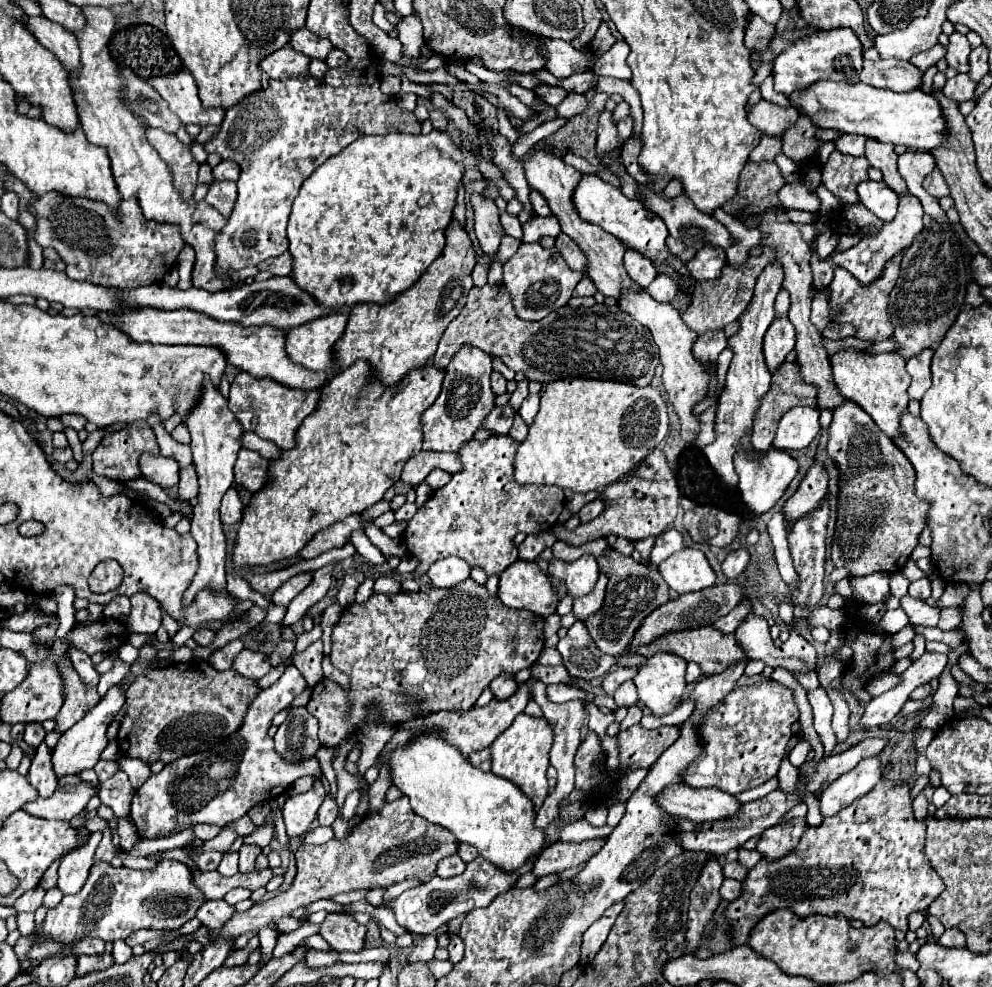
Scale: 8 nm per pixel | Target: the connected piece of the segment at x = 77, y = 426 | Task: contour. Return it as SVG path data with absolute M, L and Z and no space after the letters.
M67 414L67 416L63 416L61 422L63 422L65 428L73 428L73 430L77 430L77 432L83 430L83 426L87 424L87 420L83 420L81 416L75 416L75 414Z

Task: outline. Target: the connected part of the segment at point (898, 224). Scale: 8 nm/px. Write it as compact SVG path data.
M907 194L907 196L903 196L903 200L899 202L899 212L897 212L895 220L883 224L883 228L877 232L877 236L867 236L867 238L863 238L857 246L853 246L853 248L849 248L849 250L845 250L845 252L835 252L833 256L819 258L819 256L815 254L815 242L812 241L811 268L813 268L815 288L819 290L819 288L829 286L831 280L833 280L833 270L835 270L835 268L845 268L845 270L849 270L863 286L875 282L875 280L883 274L885 264L887 264L893 256L901 254L907 246L911 246L915 234L919 234L919 232L923 230L923 214L925 214L925 212L923 212L921 202L919 202L915 196Z

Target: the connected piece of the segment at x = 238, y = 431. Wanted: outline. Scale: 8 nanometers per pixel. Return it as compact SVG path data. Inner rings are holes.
M205 380L205 392L201 404L189 414L187 428L191 432L191 450L193 450L193 464L195 472L199 476L199 504L193 508L193 520L191 520L191 534L195 542L199 544L199 570L185 592L185 604L191 604L191 600L197 596L199 590L211 588L211 590L225 590L225 536L221 530L219 520L219 504L223 494L233 484L233 466L237 460L237 454L241 450L241 438L243 438L243 426L239 420L229 412L227 400L221 396L215 386Z

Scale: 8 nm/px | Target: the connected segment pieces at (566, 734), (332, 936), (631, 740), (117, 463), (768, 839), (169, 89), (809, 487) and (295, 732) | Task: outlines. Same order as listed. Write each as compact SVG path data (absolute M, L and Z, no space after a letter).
M529 680L527 686L531 688L533 700L541 706L543 718L547 720L547 724L549 724L549 726L553 728L553 732L555 732L555 738L553 738L555 742L553 742L553 748L550 750L549 762L550 765L556 769L559 778L557 778L555 790L547 796L547 800L543 802L543 806L539 808L539 812L537 812L537 816L535 816L535 828L545 828L547 824L551 824L551 822L557 818L557 814L559 814L559 810L557 810L557 808L559 808L559 802L561 802L565 796L569 796L571 790L575 788L573 758L575 758L575 752L577 752L577 748L579 748L579 744L581 744L581 738L579 738L581 732L579 732L579 728L583 726L583 720L585 720L587 712L585 712L585 706L583 706L581 700L571 700L571 702L563 702L563 704L553 704L553 702L549 702L547 696L545 696L545 684L543 684L541 680Z
M327 914L319 926L319 936L339 952L361 952L367 928L357 924L351 914Z
M635 724L629 730L617 734L617 740L621 744L621 762L629 764L629 770L649 768L677 738L677 726L661 726L657 730L647 730L641 724Z
M131 422L123 430L105 434L93 452L93 472L124 483L141 476L139 456L143 452L159 454L153 428L143 422Z
M801 818L771 826L767 832L761 834L757 852L765 860L779 860L797 848L803 832L805 832L805 820Z
M179 72L165 78L151 78L149 84L163 96L163 100L167 100L169 108L181 118L183 124L215 124L213 116L209 116L209 109L203 108L197 96L195 78L189 72Z
M815 462L809 468L803 482L799 484L799 490L785 502L785 508L783 508L785 520L797 522L799 518L807 516L809 512L821 506L821 500L825 498L825 494L827 494L827 472L821 464Z
M295 708L275 734L277 754L287 762L297 762L315 756L319 748L317 720L305 708Z

